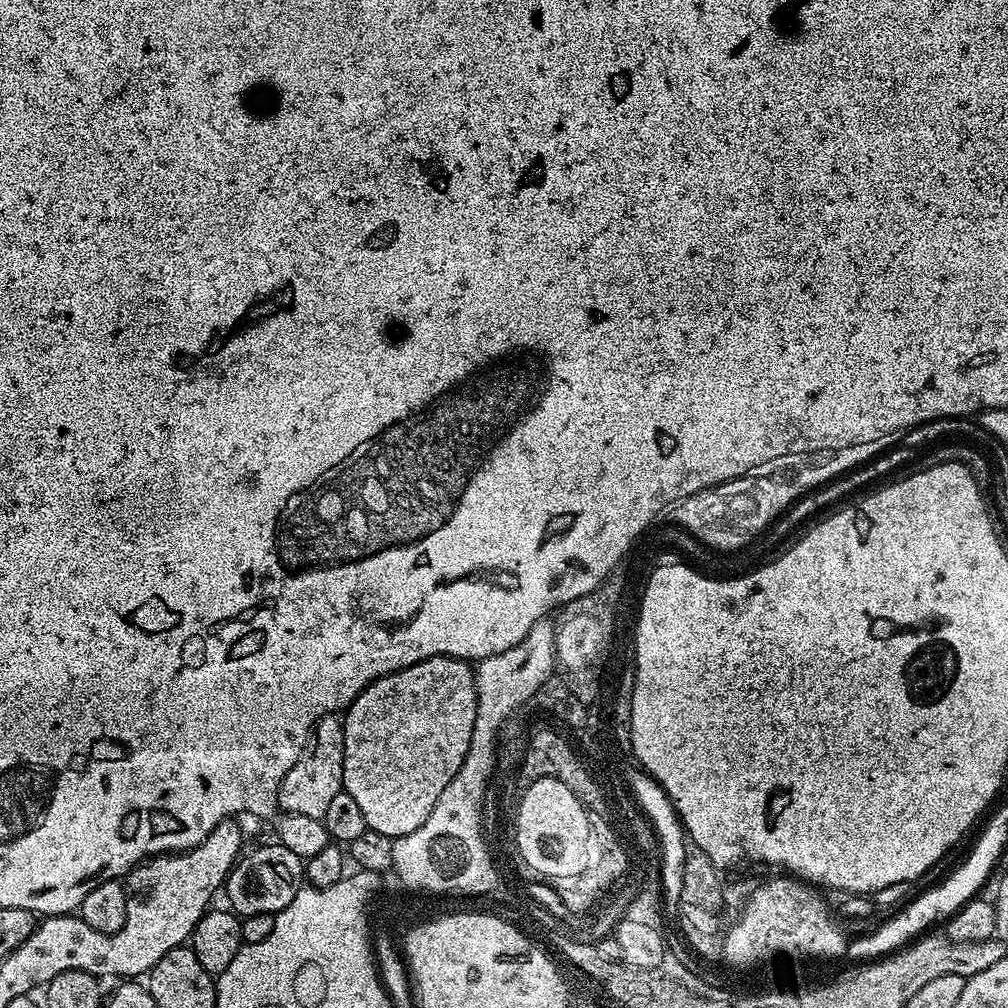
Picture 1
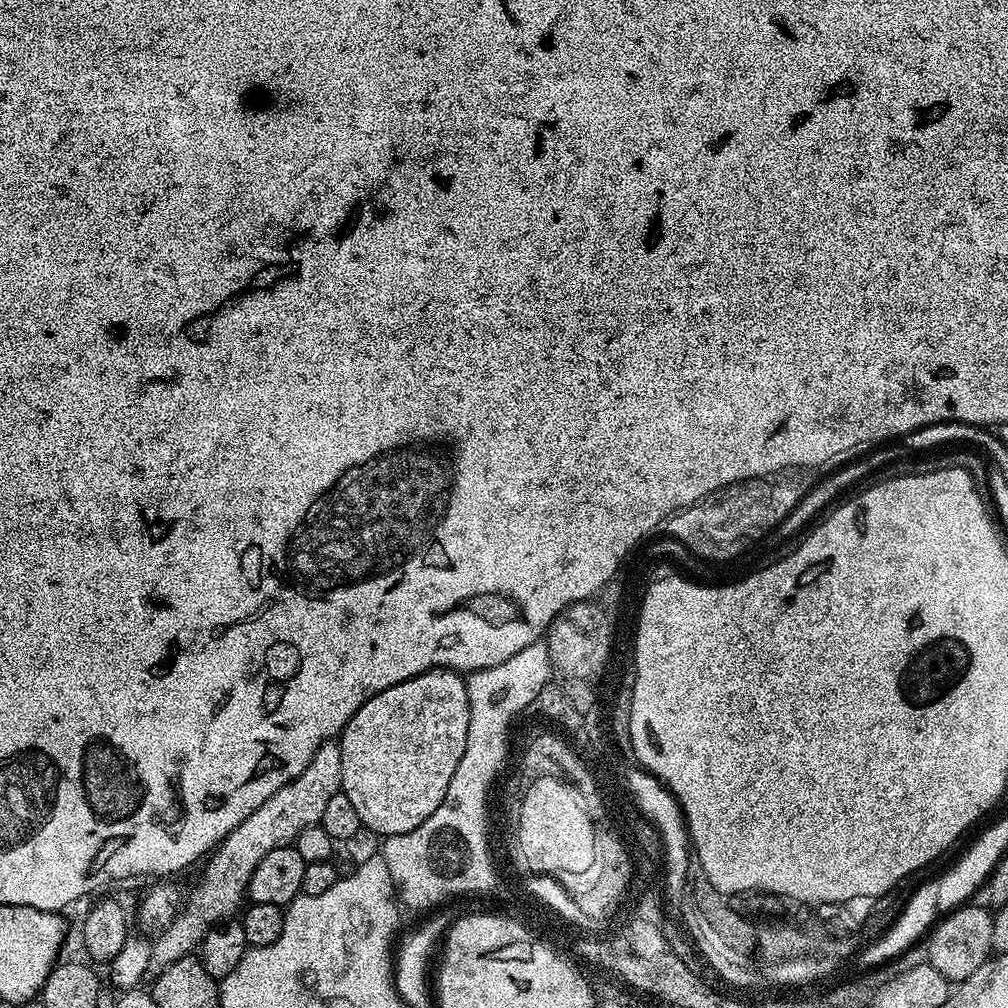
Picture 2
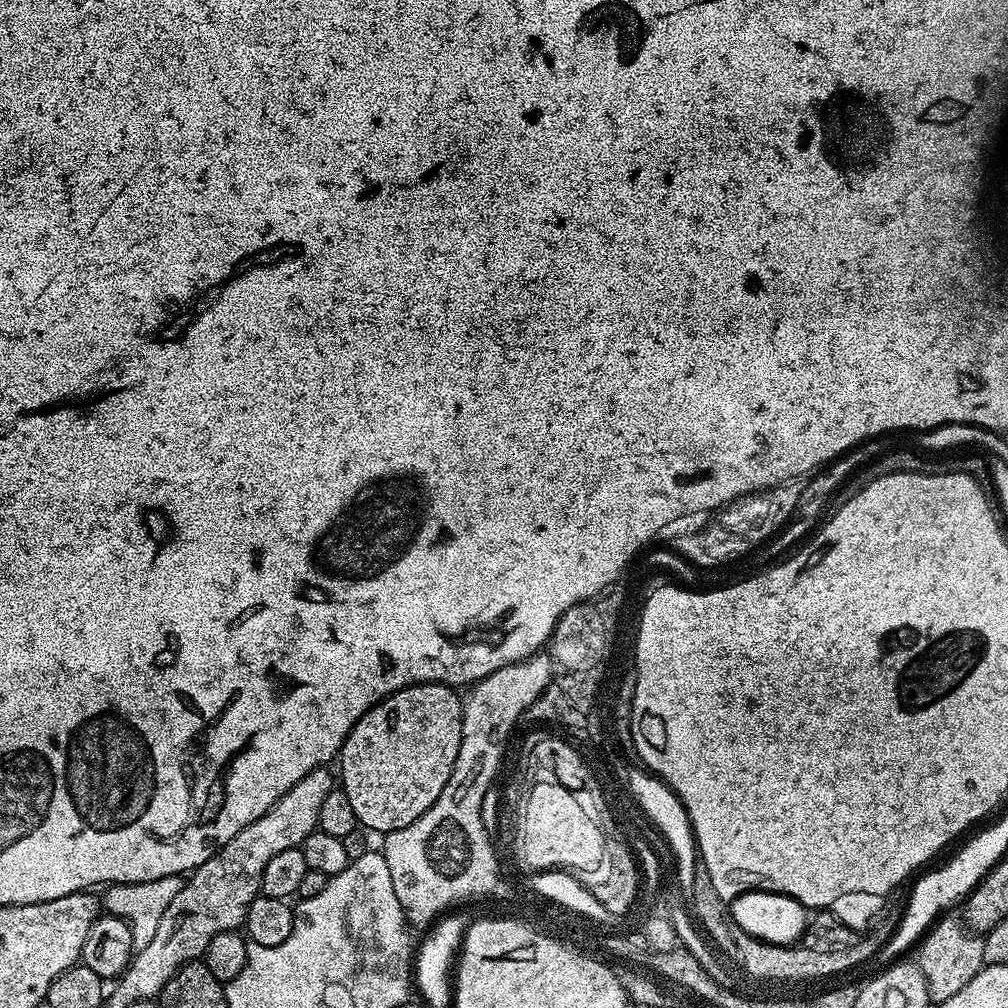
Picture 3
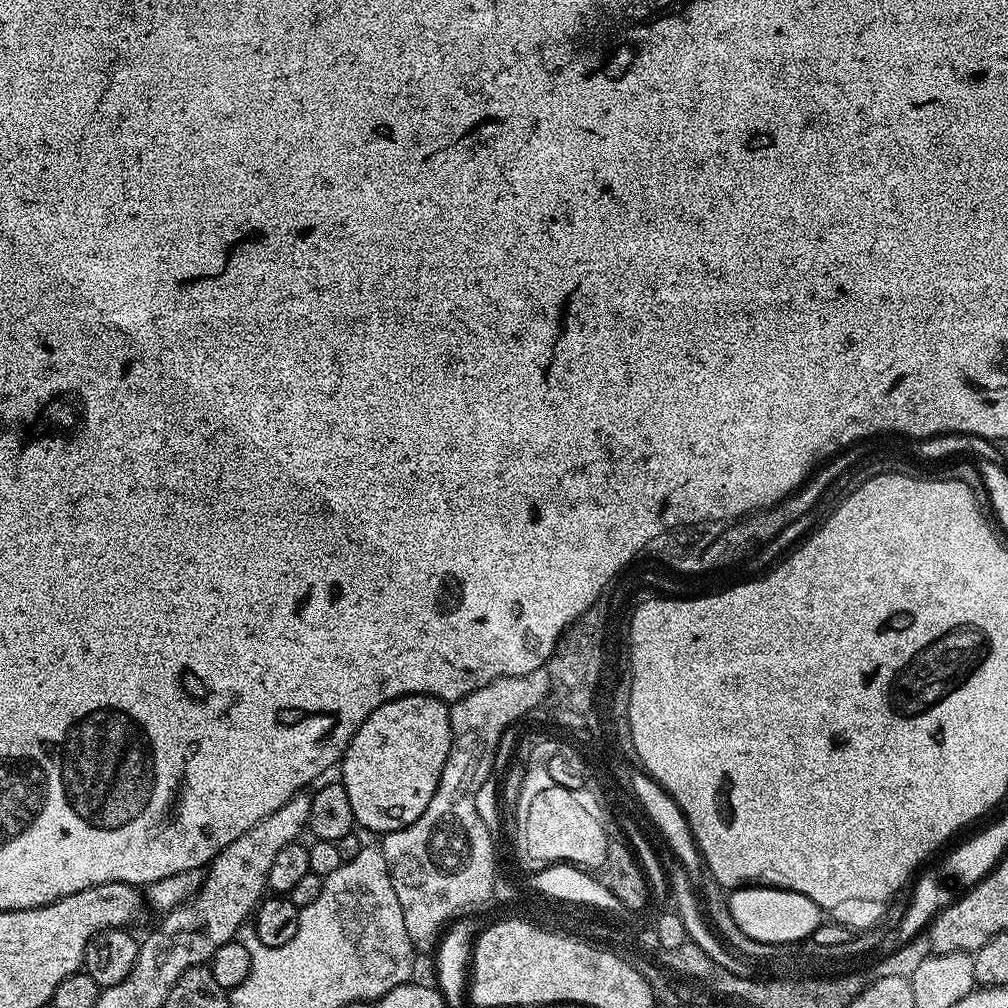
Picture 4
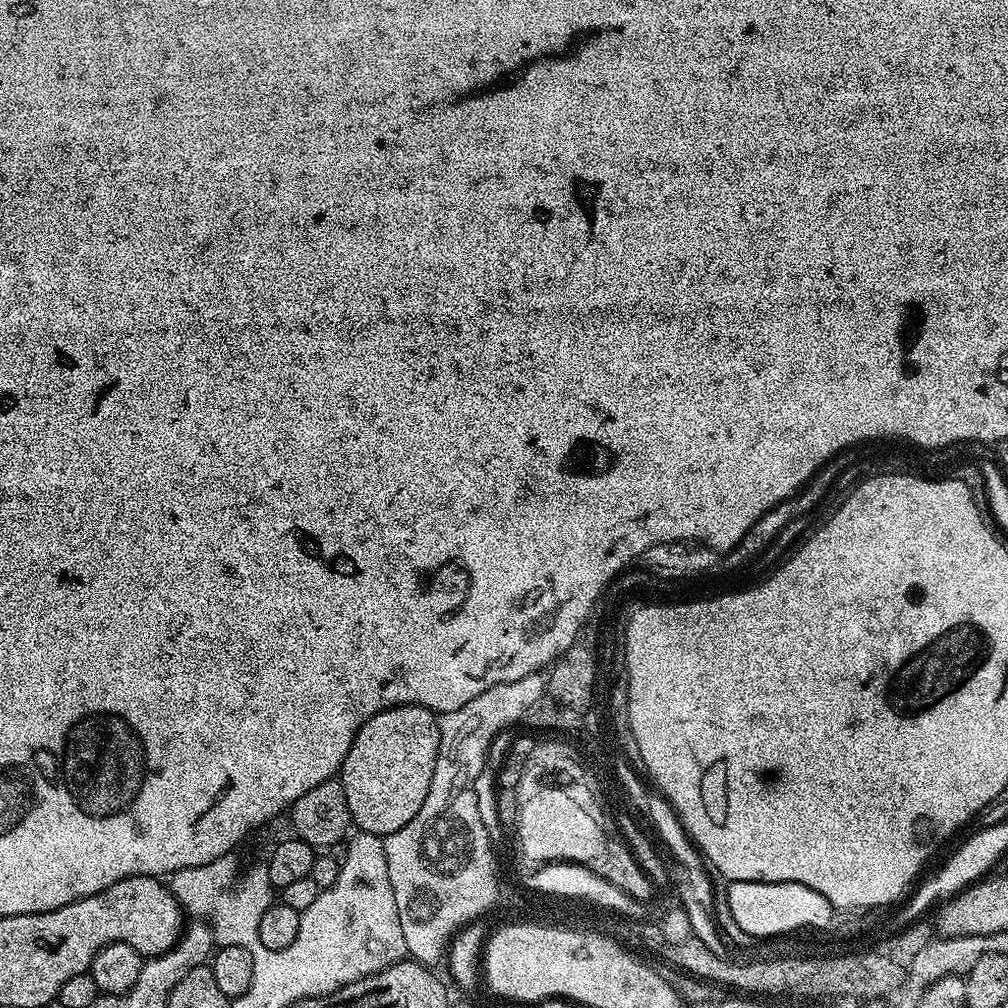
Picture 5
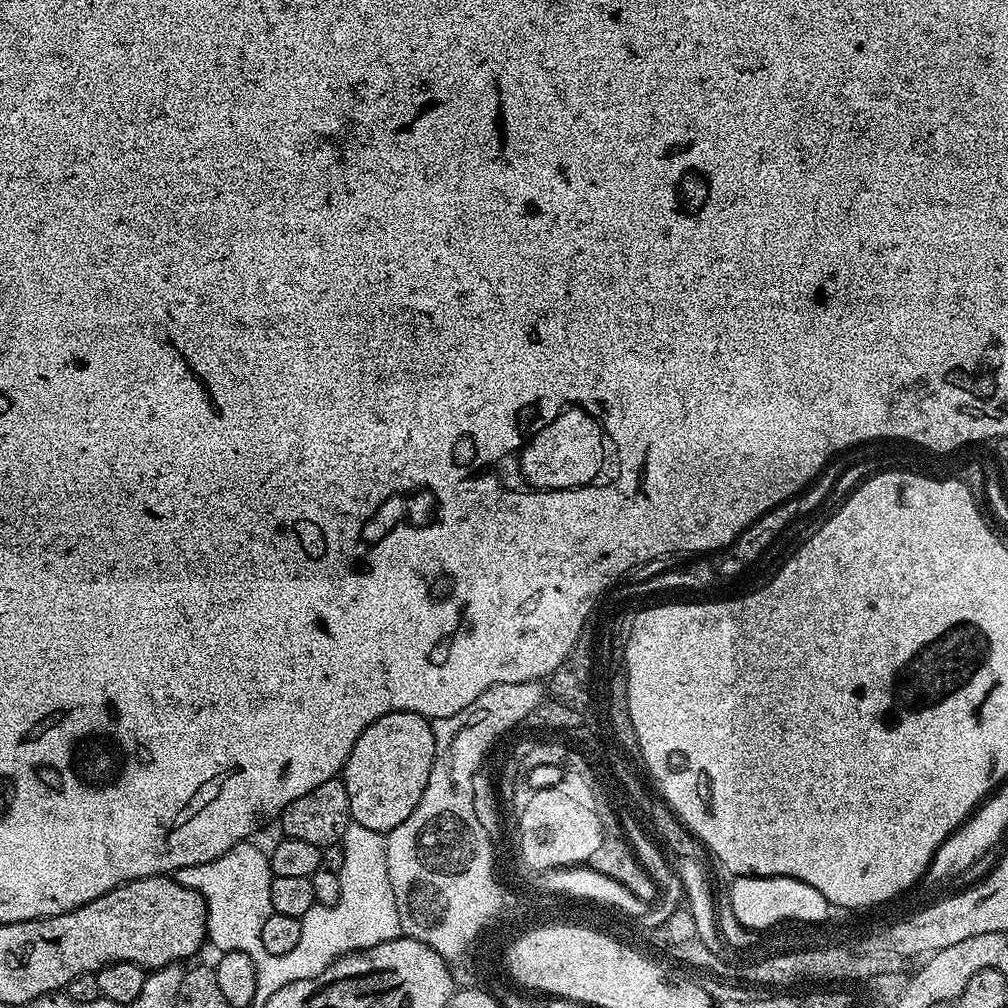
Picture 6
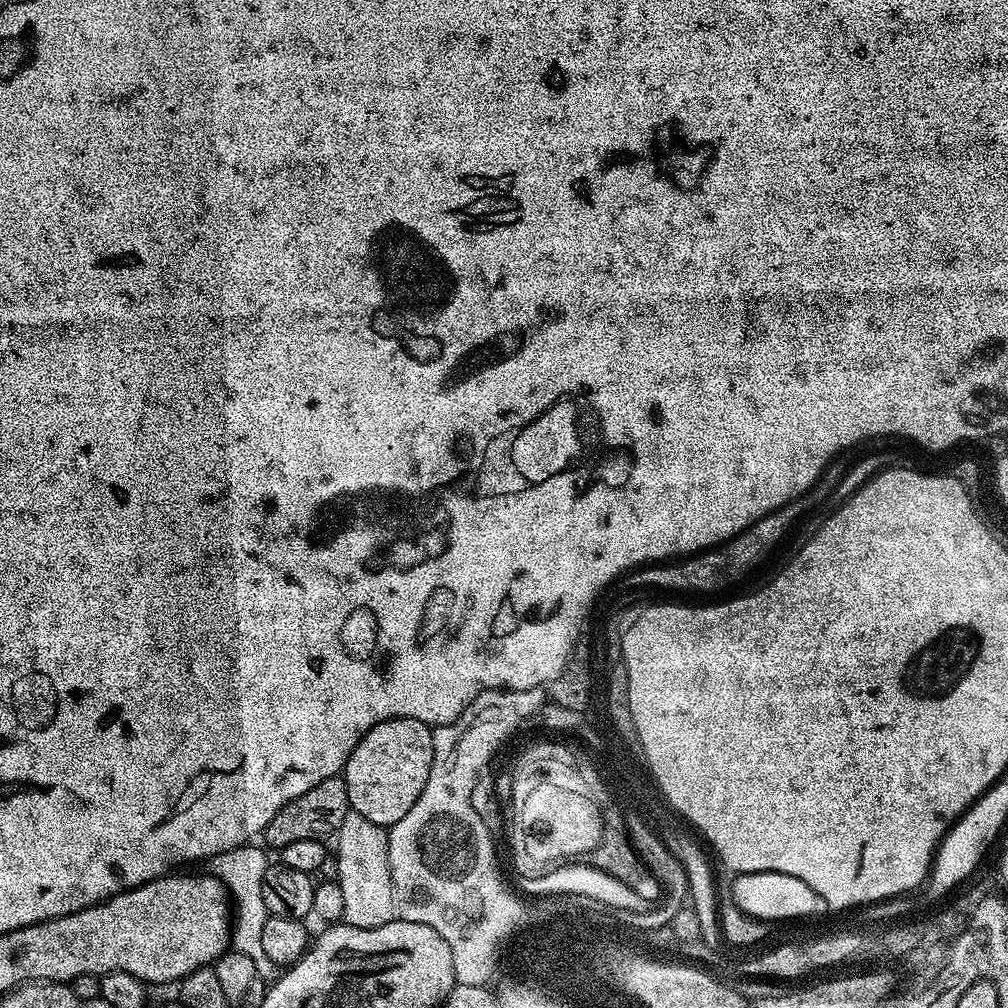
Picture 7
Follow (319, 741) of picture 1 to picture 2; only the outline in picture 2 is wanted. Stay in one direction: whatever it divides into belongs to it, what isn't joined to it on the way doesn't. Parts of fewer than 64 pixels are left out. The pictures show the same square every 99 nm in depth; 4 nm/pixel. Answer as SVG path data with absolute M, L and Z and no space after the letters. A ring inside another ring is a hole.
M336 742L323 744L314 758L310 758L310 766L306 766L298 778L286 782L286 786L270 794L270 798L266 798L266 802L262 802L262 806L258 806L246 822L239 824L225 840L220 841L207 857L200 881L193 886L189 896L187 893L174 922L170 922L170 926L153 939L156 941L152 944L152 953L146 956L149 973L166 970L166 966L178 962L178 958L193 955L210 925L235 917L245 907L250 874L254 874L258 862L262 862L270 850L289 847L307 828L317 827L330 798L342 791L341 782L340 745Z

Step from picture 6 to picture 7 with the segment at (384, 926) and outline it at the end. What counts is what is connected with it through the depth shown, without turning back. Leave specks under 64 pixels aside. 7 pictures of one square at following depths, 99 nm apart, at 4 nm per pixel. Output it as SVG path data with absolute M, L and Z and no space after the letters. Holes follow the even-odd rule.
M350 810L334 843L340 871L338 883L346 898L343 923L355 928L377 928L397 919L396 891L390 874L386 829L370 822L370 818L362 818L362 814ZM245 846L220 852L211 860L207 861L206 868L217 880L224 883L231 903L234 905L234 923L232 926L231 947L235 951L246 954L258 966L258 974L268 982L277 975L278 966L266 958L266 950L262 950L262 926L268 921L268 911L262 898L262 882L264 881L264 870L268 867L269 857L264 857L265 849L252 848L256 846Z

